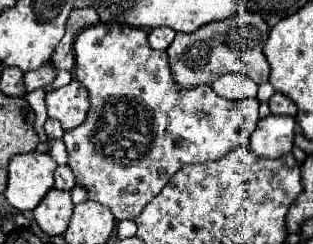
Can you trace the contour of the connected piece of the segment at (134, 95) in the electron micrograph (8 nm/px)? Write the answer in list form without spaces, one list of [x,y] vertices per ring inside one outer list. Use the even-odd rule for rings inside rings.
[[[98,22],[90,28],[84,28],[78,36],[76,36],[76,42],[74,42],[74,56],[76,56],[76,66],[74,66],[74,76],[78,82],[82,82],[86,88],[88,88],[88,94],[90,94],[90,112],[88,112],[88,120],[84,124],[80,124],[80,128],[74,128],[72,132],[64,132],[64,144],[68,148],[68,156],[70,156],[70,168],[76,176],[76,182],[82,184],[86,190],[88,190],[88,196],[90,200],[110,208],[110,212],[114,214],[116,220],[134,220],[142,210],[144,206],[154,200],[160,190],[170,182],[170,178],[186,164],[192,164],[192,162],[208,162],[208,160],[218,160],[222,156],[226,156],[230,150],[234,148],[240,148],[240,146],[246,146],[250,144],[250,136],[258,124],[258,106],[260,102],[256,98],[244,98],[244,100],[226,100],[226,98],[220,98],[216,96],[216,92],[212,92],[210,86],[204,86],[204,88],[194,88],[194,90],[180,90],[176,88],[176,84],[172,84],[172,78],[170,78],[170,68],[168,68],[168,54],[164,50],[154,50],[150,48],[148,44],[148,34],[146,30],[142,28],[128,28],[126,24],[116,24],[116,22]]]

